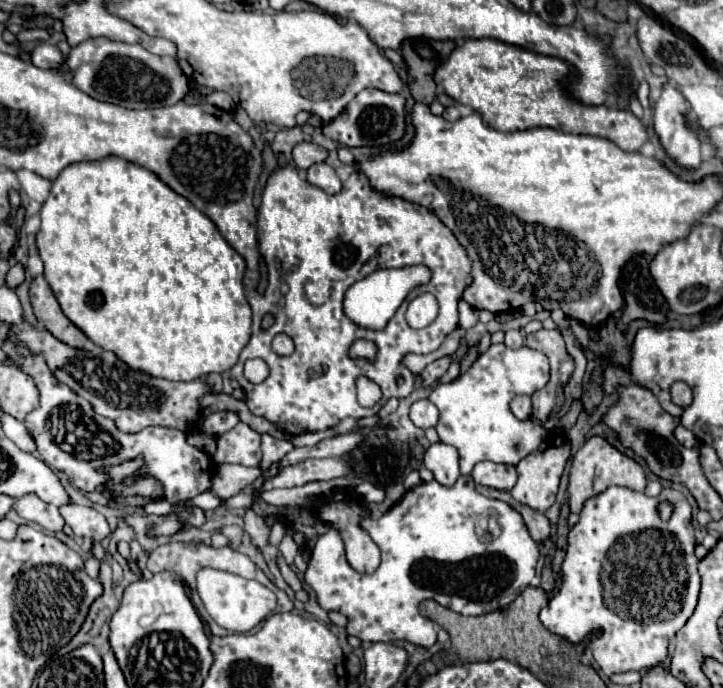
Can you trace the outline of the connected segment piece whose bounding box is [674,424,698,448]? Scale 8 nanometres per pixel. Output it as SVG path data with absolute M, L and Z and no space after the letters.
M682 424L674 430L674 436L676 436L676 440L678 440L682 446L686 446L686 448L692 448L692 446L696 446L696 444L698 444L696 436L694 436L688 428L684 428Z

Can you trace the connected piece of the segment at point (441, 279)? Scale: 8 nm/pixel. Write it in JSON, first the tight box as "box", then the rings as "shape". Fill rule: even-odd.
{"box":[230,166,470,432],"shape":[[[294,166],[278,168],[278,172],[268,178],[262,196],[258,240],[268,266],[268,288],[264,296],[248,294],[254,312],[252,338],[230,370],[230,376],[244,388],[246,404],[256,416],[276,424],[294,424],[302,432],[316,432],[332,428],[344,418],[376,414],[392,396],[392,376],[402,374],[402,356],[406,352],[430,354],[458,328],[458,298],[470,282],[470,258],[466,250],[428,208],[374,190],[370,180],[360,172],[352,172],[338,194],[326,194],[310,182],[300,180]],[[412,264],[426,264],[434,272],[432,280],[410,292],[382,330],[362,328],[344,314],[342,300],[354,282],[378,268]],[[424,292],[436,296],[440,312],[430,326],[414,330],[406,324],[404,314],[410,300]],[[266,314],[274,314],[276,318],[270,328],[262,328]],[[278,332],[294,340],[296,350],[292,356],[272,352],[270,342]],[[358,338],[376,342],[376,362],[348,358],[350,342]],[[248,358],[264,358],[270,368],[270,376],[264,382],[252,384],[244,378],[242,366]],[[360,376],[366,376],[384,392],[382,400],[372,408],[362,408],[356,400],[356,380]]]}

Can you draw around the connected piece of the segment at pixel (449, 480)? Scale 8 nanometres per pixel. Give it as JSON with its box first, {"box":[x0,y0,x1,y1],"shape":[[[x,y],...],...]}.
{"box":[424,442,460,486],"shape":[[[436,442],[426,450],[424,456],[424,466],[434,474],[434,478],[442,486],[452,486],[460,472],[458,472],[458,452],[454,446]]]}

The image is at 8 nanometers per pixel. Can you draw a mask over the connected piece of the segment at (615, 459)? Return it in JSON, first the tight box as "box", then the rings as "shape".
{"box":[568,436,646,512],"shape":[[[592,436],[574,456],[570,480],[568,480],[568,496],[570,496],[570,512],[580,512],[584,502],[592,496],[598,496],[608,486],[624,486],[636,492],[644,492],[646,488],[646,472],[644,468],[614,448],[604,436]]]}

